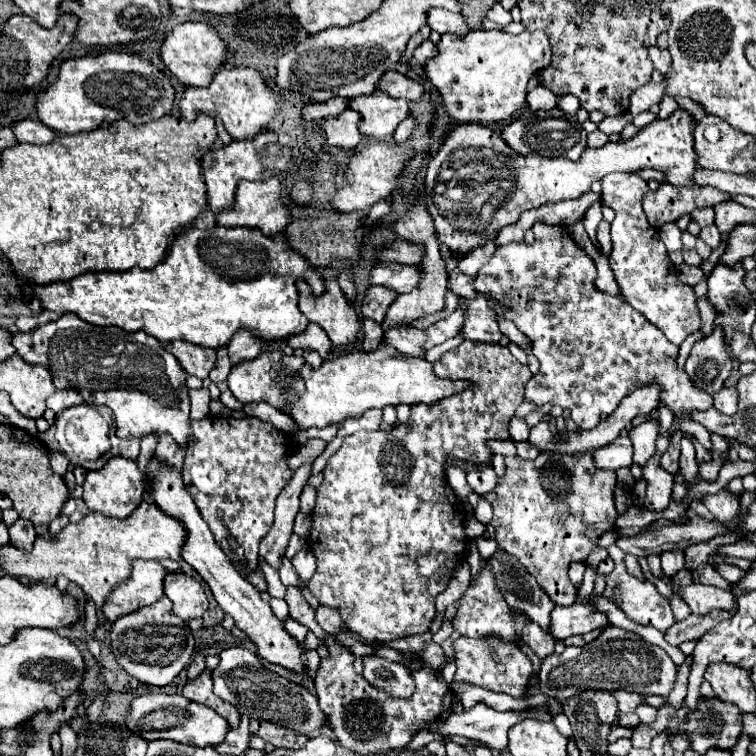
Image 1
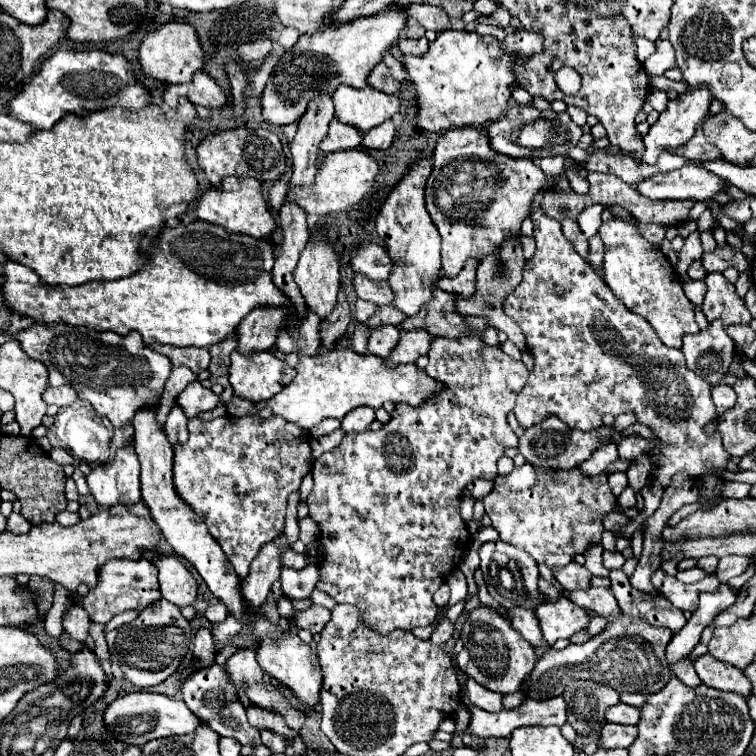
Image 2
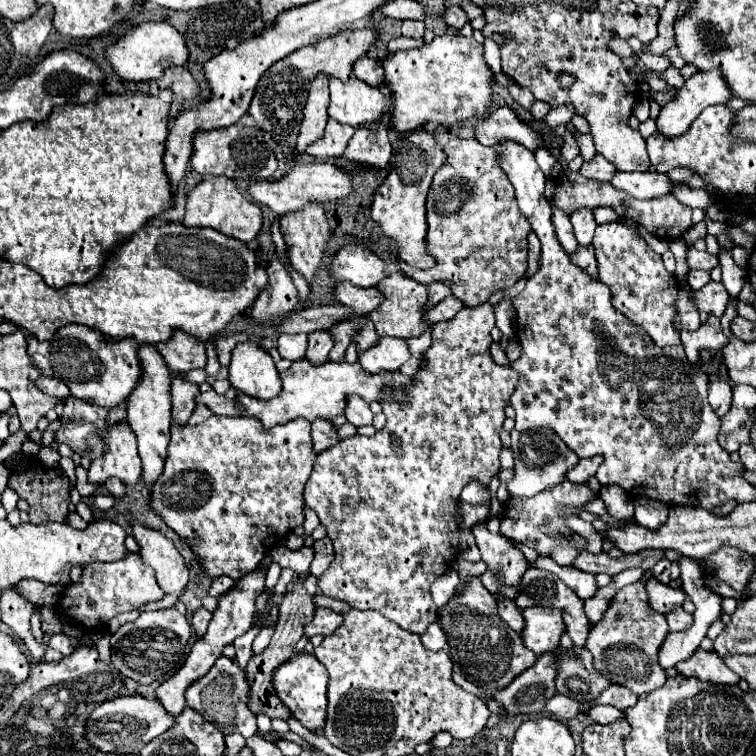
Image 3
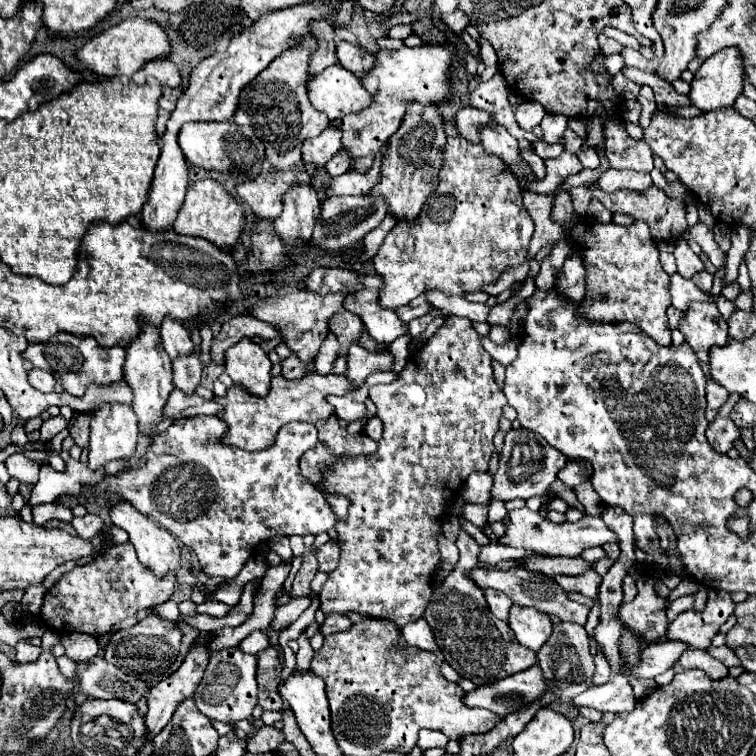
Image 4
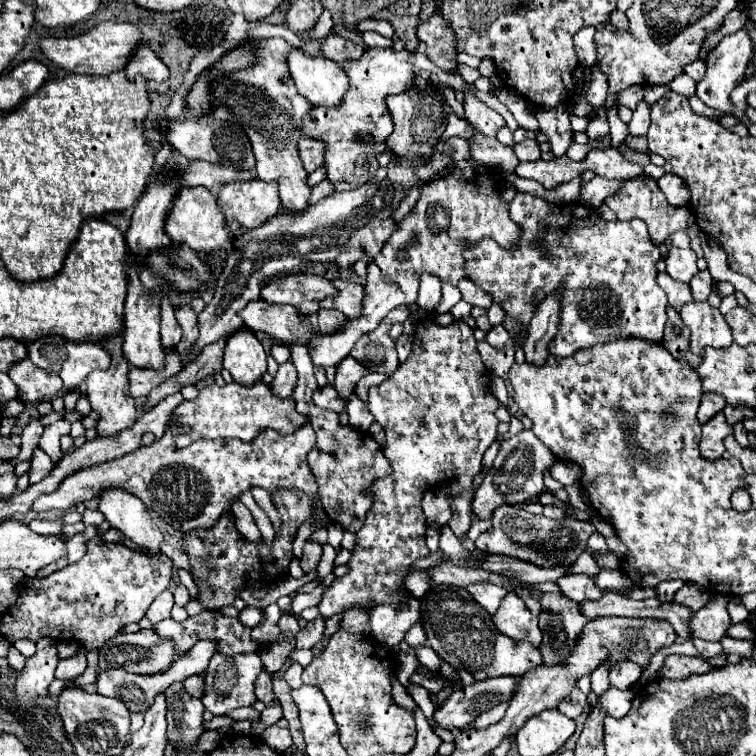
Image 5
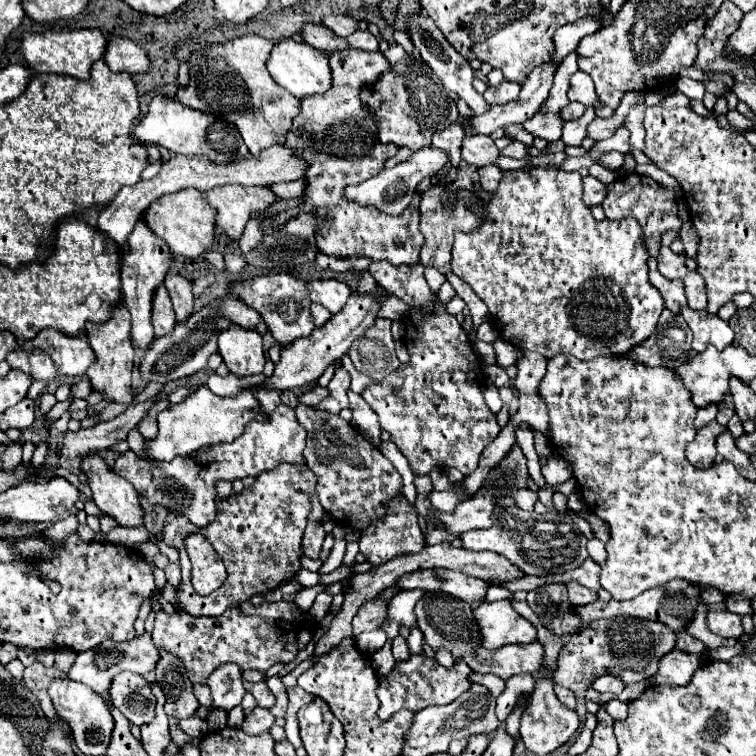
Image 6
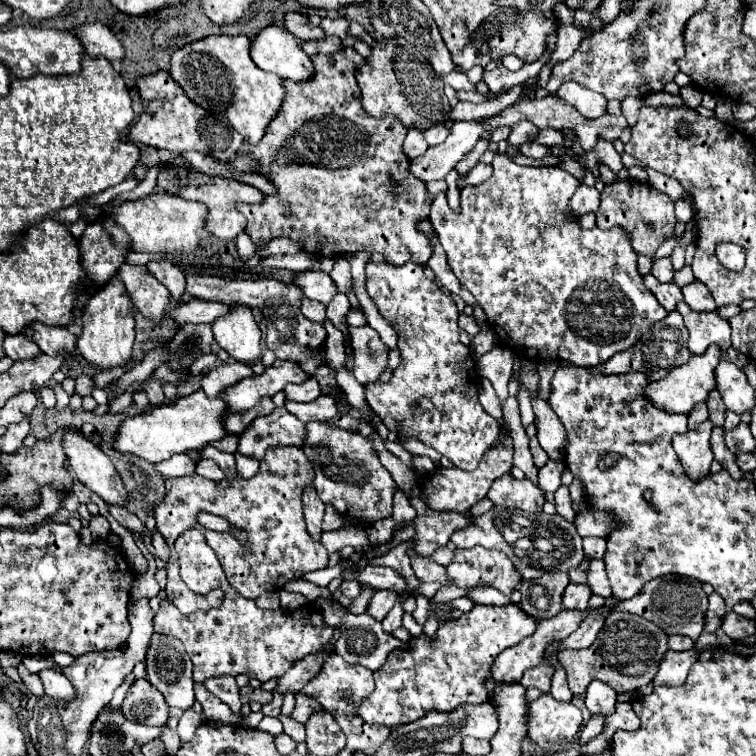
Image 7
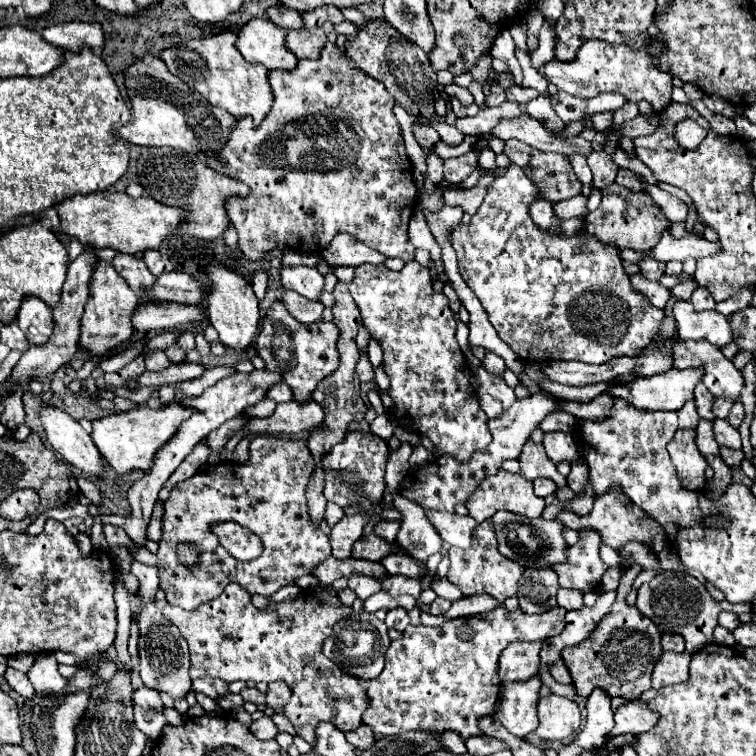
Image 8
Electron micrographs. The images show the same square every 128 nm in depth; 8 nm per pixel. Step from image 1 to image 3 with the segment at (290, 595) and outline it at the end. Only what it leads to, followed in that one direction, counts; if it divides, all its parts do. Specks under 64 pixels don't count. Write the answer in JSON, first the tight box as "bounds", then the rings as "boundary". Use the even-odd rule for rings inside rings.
{"bounds":[304,608,342,638],"boundary":[[[316,608],[316,614],[314,614],[314,620],[304,628],[304,634],[310,638],[314,634],[330,634],[334,632],[338,626],[342,624],[342,614],[338,612],[332,612],[328,608]]]}

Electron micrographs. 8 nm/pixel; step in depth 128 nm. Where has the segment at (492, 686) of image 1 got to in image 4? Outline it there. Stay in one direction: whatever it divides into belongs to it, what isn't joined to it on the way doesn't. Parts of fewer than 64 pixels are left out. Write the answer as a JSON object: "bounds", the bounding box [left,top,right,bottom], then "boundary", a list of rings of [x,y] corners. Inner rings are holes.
{"bounds":[424,530,536,686],"boundary":[[[460,530],[456,546],[460,550],[460,560],[458,560],[456,568],[446,576],[446,580],[440,588],[440,590],[448,590],[448,592],[432,596],[432,600],[424,612],[424,618],[428,620],[446,662],[462,678],[468,678],[478,686],[496,682],[504,676],[512,676],[516,672],[522,672],[522,670],[534,666],[536,652],[518,644],[518,640],[516,640],[514,632],[508,628],[508,624],[498,620],[496,616],[492,616],[480,586],[472,584],[472,580],[468,580],[468,572],[478,566],[480,546],[464,530]]]}

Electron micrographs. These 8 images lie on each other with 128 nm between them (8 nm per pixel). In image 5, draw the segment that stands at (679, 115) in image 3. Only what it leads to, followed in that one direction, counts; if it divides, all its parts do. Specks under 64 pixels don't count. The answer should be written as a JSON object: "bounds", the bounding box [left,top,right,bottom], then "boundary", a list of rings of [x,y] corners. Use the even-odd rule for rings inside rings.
{"bounds":[696,30,752,114],"boundary":[[[738,30],[732,36],[726,36],[706,58],[706,74],[704,78],[696,84],[696,96],[710,108],[714,110],[722,110],[726,114],[738,114],[738,108],[732,104],[730,100],[730,92],[740,86],[740,82],[744,80],[744,72],[746,72],[746,64],[752,56],[752,42],[746,34],[746,30]]]}

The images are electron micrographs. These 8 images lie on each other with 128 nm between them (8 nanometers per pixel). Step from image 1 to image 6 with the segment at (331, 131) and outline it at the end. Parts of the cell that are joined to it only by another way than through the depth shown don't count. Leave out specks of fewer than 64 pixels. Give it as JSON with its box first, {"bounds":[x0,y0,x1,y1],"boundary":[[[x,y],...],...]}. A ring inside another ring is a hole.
{"bounds":[96,144,308,250],"boundary":[[[284,144],[282,146],[272,146],[266,148],[260,158],[246,158],[246,160],[236,160],[230,164],[214,164],[210,160],[206,160],[204,156],[174,156],[168,162],[162,164],[160,172],[150,178],[150,180],[140,180],[134,186],[124,186],[118,196],[106,206],[102,208],[96,226],[108,234],[110,238],[114,238],[118,242],[118,246],[124,250],[128,234],[132,232],[136,220],[140,218],[140,212],[144,212],[144,208],[148,208],[148,204],[152,204],[156,198],[164,196],[164,194],[172,194],[178,192],[182,188],[196,188],[202,192],[208,192],[216,186],[224,186],[224,184],[240,184],[240,186],[272,186],[276,182],[290,182],[290,180],[298,180],[304,176],[308,162],[294,154],[292,150],[288,150]]]}

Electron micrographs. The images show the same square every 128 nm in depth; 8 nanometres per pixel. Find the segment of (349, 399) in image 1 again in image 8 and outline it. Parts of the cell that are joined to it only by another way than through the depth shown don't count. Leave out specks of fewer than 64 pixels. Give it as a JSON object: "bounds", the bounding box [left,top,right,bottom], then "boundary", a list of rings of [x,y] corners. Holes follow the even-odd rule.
{"bounds":[92,402,196,474],"boundary":[[[172,402],[166,404],[158,410],[152,410],[148,406],[142,408],[134,408],[130,412],[120,412],[120,414],[112,414],[100,420],[92,422],[92,440],[96,444],[96,448],[100,450],[102,458],[120,474],[130,472],[134,468],[140,470],[148,470],[152,466],[154,454],[178,432],[178,426],[188,420],[188,416],[192,416],[192,412],[196,412],[196,408],[188,408],[180,402]]]}

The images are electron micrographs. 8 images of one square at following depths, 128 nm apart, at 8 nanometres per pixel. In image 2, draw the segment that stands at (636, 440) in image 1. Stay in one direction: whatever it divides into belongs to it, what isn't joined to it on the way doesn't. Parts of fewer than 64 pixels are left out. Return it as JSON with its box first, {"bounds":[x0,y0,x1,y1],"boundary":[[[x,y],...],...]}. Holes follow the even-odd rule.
{"bounds":[626,456,650,490],"boundary":[[[640,456],[640,460],[636,460],[636,464],[630,464],[630,468],[626,470],[628,474],[628,482],[630,482],[630,488],[634,490],[640,490],[646,480],[648,480],[648,472],[650,472],[650,466],[648,464],[648,456]]]}

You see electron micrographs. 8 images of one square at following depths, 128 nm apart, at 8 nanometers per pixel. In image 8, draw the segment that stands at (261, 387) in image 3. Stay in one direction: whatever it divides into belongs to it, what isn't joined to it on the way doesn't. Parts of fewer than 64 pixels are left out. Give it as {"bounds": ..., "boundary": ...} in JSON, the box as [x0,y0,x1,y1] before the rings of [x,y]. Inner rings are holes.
{"bounds":[208,266,258,352],"boundary":[[[208,266],[208,274],[212,278],[212,288],[208,296],[208,320],[218,330],[220,342],[236,352],[244,352],[256,338],[258,332],[258,300],[250,284],[244,282],[234,270],[226,266]]]}

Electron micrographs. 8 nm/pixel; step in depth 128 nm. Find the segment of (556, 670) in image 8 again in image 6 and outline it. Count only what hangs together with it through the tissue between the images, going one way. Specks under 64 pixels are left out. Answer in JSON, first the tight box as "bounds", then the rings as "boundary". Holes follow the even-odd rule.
{"bounds":[556,686,576,710],"boundary":[[[556,686],[556,696],[558,700],[566,706],[566,708],[574,708],[576,710],[576,696],[570,690],[564,690],[562,686]]]}

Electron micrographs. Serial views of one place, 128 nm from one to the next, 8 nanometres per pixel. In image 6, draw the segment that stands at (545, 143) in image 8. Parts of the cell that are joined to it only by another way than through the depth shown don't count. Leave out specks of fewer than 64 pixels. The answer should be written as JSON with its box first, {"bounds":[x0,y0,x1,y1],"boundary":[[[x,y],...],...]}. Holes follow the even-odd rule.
{"bounds":[524,50,578,142],"boundary":[[[576,50],[570,52],[558,68],[560,70],[554,76],[554,86],[548,94],[548,100],[542,104],[542,110],[536,112],[536,116],[532,116],[532,120],[524,122],[524,128],[532,136],[540,136],[548,142],[560,140],[560,136],[562,136],[564,120],[560,120],[560,108],[564,108],[564,104],[570,104],[566,92],[570,86],[570,76],[578,70],[578,52]]]}

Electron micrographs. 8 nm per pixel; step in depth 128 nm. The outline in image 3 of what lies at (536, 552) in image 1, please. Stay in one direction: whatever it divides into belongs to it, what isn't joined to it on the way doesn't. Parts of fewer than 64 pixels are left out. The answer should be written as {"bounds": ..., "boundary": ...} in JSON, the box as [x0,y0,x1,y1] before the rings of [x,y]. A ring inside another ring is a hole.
{"bounds":[496,480,598,556],"boundary":[[[564,480],[560,484],[556,484],[556,488],[548,488],[548,492],[540,492],[532,498],[516,498],[510,496],[506,500],[506,504],[502,506],[502,510],[496,516],[502,516],[500,522],[500,532],[510,538],[516,540],[520,544],[526,544],[530,548],[534,548],[538,552],[538,556],[550,556],[550,552],[558,546],[568,546],[568,540],[556,540],[556,536],[548,536],[548,532],[564,532],[564,536],[572,536],[572,528],[568,528],[564,524],[566,516],[578,516],[582,512],[582,506],[590,504],[594,498],[598,498],[598,494],[586,484],[572,484],[570,480]]]}

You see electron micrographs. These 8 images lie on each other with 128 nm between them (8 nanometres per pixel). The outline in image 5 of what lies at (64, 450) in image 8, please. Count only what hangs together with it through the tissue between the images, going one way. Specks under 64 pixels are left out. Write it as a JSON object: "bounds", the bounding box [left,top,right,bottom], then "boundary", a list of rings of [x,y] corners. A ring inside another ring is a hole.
{"bounds":[100,488,164,550],"boundary":[[[110,488],[100,498],[100,512],[112,528],[118,528],[134,544],[148,550],[160,550],[164,534],[136,496],[130,496],[122,488]]]}

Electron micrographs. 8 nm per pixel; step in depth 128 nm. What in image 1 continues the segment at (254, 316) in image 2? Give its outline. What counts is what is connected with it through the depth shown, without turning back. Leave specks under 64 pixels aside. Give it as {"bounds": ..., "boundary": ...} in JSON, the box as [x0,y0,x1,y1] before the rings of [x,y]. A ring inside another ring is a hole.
{"bounds":[226,330,262,366],"boundary":[[[240,330],[240,332],[236,332],[236,336],[230,340],[230,344],[226,348],[228,348],[230,364],[236,366],[240,362],[256,358],[260,354],[260,350],[262,350],[262,342],[256,340],[250,332]]]}

